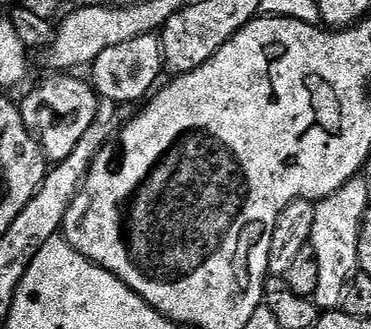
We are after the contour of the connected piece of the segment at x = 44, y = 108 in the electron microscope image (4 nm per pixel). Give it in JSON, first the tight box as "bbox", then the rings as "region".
{"bbox":[20,74,102,165],"region":[[[52,74],[25,98],[20,108],[22,122],[30,135],[35,136],[40,151],[49,165],[70,158],[74,146],[82,142],[82,134],[101,115],[102,101],[87,79],[79,80],[76,74]]]}

